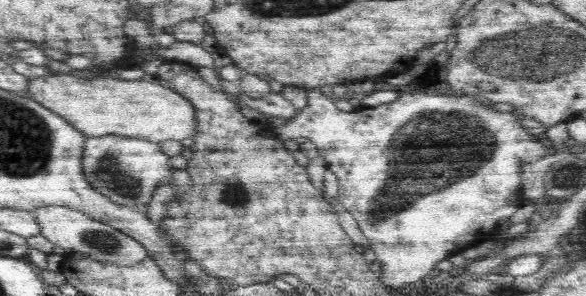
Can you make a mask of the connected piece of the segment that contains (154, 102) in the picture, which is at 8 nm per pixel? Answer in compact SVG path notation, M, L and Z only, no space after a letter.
M57 73L29 79L27 90L31 98L65 118L86 137L124 135L159 144L161 141L181 141L197 135L195 108L172 89L146 80L88 79Z

